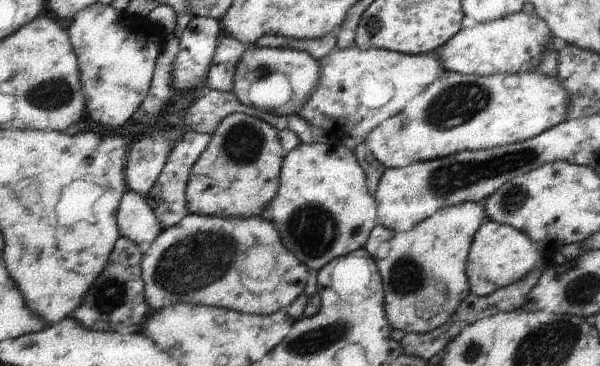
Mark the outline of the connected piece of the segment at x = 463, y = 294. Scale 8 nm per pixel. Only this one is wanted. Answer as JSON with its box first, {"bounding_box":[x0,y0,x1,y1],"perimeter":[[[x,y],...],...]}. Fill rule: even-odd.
{"bounding_box":[364,202,486,333],"perimeter":[[[467,202],[439,209],[435,215],[421,221],[408,232],[397,233],[379,225],[373,228],[364,248],[373,257],[379,275],[381,275],[385,313],[392,329],[427,333],[449,321],[451,315],[457,311],[459,304],[469,297],[470,289],[465,264],[473,236],[484,221],[486,221],[486,213],[483,204]],[[429,285],[433,287],[433,291],[437,295],[431,295],[431,299],[427,295],[427,303],[425,303],[425,287],[429,287]]]}

